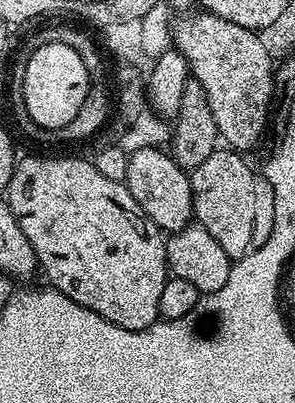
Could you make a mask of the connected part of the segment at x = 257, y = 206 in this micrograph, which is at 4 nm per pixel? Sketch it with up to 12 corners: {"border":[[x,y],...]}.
{"border":[[242,152],[190,170],[193,217],[238,259],[269,239],[275,196]]}

